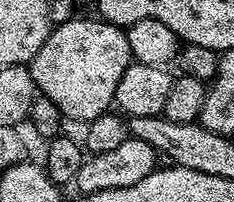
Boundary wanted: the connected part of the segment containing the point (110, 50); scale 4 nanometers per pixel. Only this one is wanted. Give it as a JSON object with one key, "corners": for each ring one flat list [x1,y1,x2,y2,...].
{"corners":[[77,17,74,21,65,21,61,26,50,28,49,38,39,47,39,51,31,62,33,81,37,84,40,96,51,99,55,107,59,107,62,118,80,123,94,121,99,115,110,112,115,102,115,87,119,87,119,79,123,79,123,71,131,63,129,44,125,30,100,19,88,21,85,17]]}

